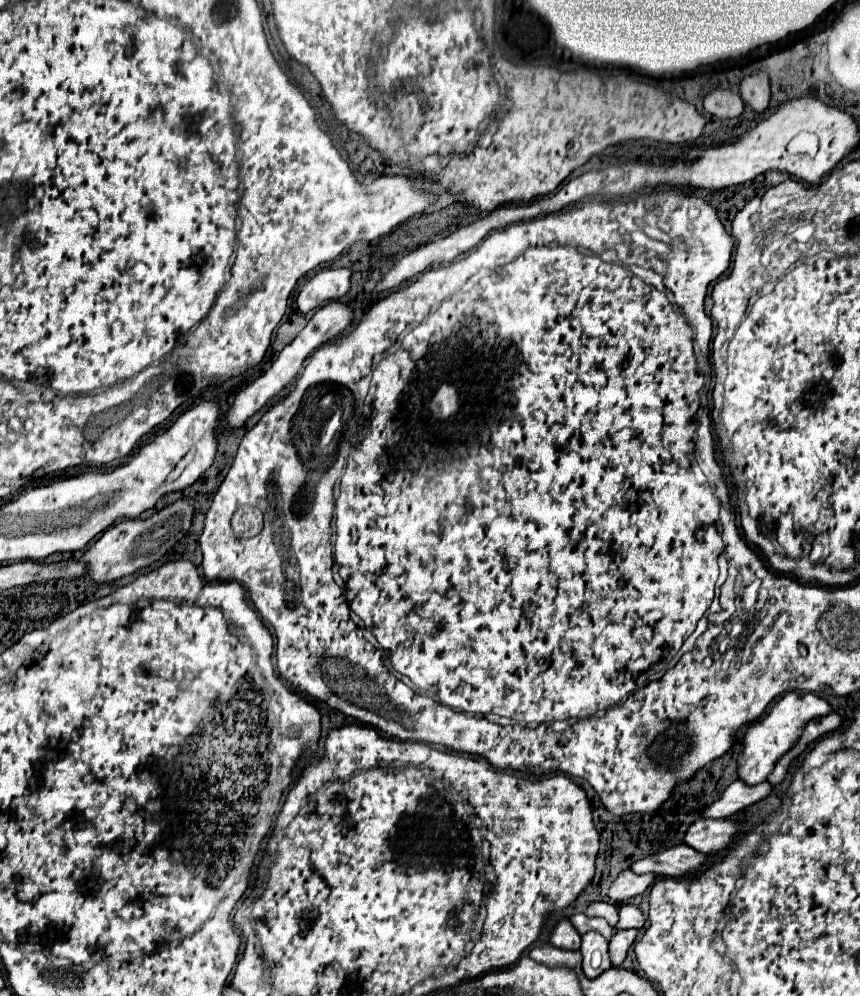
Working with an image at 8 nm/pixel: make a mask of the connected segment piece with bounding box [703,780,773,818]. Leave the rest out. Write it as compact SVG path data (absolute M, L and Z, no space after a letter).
M741 780L729 784L729 788L723 792L723 796L713 802L705 812L703 816L707 818L727 818L727 816L733 816L737 814L739 810L763 800L765 796L769 796L773 790L773 784L769 782L763 782L763 784L757 784L757 786L749 786L749 784L743 784Z

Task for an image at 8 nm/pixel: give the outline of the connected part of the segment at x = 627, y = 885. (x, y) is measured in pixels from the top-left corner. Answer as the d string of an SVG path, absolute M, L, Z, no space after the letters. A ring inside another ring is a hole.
M623 870L617 876L617 880L611 884L609 898L615 902L621 902L621 900L629 900L637 894L643 894L651 886L653 878L655 878L653 874L635 874L635 872Z

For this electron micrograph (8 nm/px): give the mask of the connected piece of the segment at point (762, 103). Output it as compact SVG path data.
M757 72L751 76L745 76L741 80L741 98L747 106L753 108L753 112L763 112L769 106L771 100L771 86L765 72Z

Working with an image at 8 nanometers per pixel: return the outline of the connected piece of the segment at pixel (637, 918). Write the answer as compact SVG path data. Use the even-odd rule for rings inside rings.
M623 904L619 908L619 922L617 922L617 930L629 930L629 928L643 928L645 918L641 914L641 910L633 904Z

